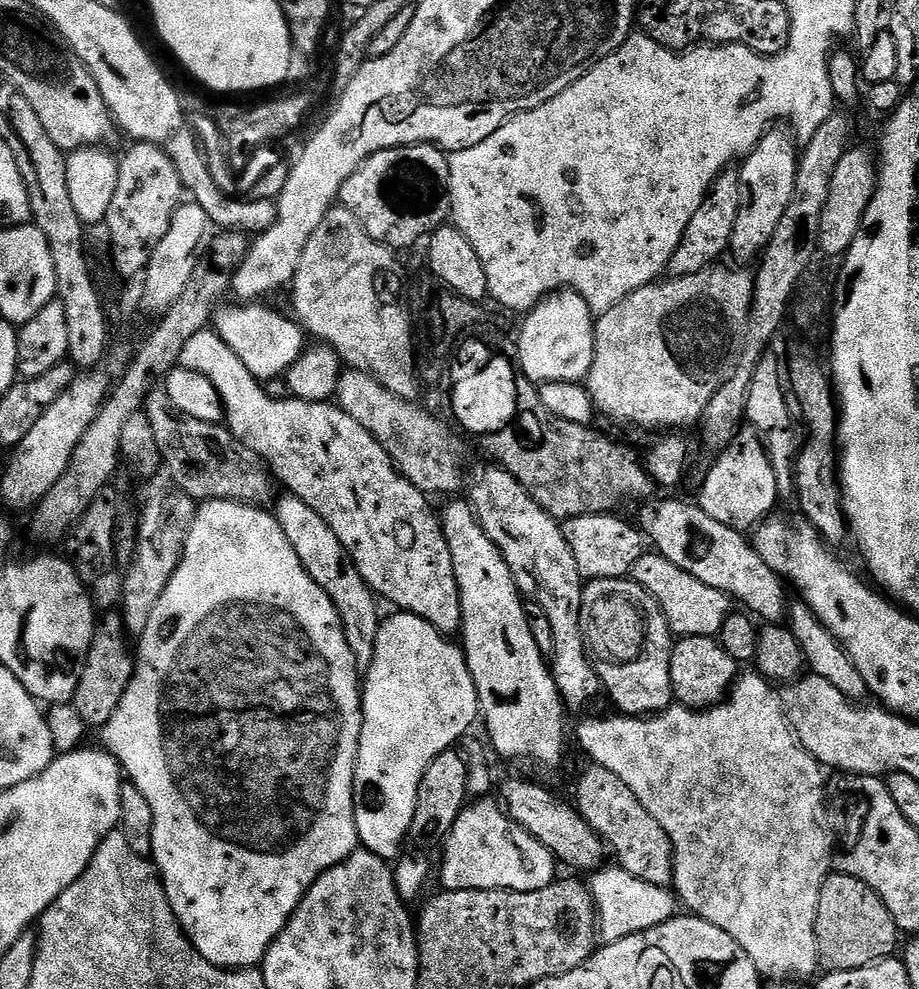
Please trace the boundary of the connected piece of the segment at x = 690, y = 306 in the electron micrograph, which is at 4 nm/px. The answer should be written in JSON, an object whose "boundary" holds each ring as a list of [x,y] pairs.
{"boundary":[[[720,267],[661,278],[634,290],[618,306],[599,313],[594,362],[588,371],[586,387],[601,417],[609,416],[616,424],[633,424],[636,428],[664,428],[660,430],[684,430],[680,428],[699,421],[715,391],[731,378],[746,338],[754,298],[754,276],[744,269],[747,267]]]}

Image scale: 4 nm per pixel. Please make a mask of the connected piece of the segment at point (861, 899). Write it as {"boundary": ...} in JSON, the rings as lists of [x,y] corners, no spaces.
{"boundary":[[[837,871],[824,880],[822,894],[818,898],[816,941],[819,967],[825,973],[849,972],[887,960],[895,953],[892,951],[900,939],[902,933],[896,927],[890,910],[886,910],[886,902],[882,902],[882,898],[878,898],[864,880]]]}

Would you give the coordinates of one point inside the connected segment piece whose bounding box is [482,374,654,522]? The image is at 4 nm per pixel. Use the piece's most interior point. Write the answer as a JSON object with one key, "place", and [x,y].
{"place":[569,469]}

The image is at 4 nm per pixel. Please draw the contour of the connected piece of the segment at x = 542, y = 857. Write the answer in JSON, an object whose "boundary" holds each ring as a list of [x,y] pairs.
{"boundary":[[[476,798],[464,807],[458,814],[450,834],[442,845],[444,851],[444,861],[438,864],[438,880],[445,889],[450,891],[458,890],[510,890],[511,892],[524,892],[542,890],[552,884],[557,879],[558,861],[553,856],[552,851],[534,834],[530,834],[518,822],[508,818],[508,813],[495,799]]]}

